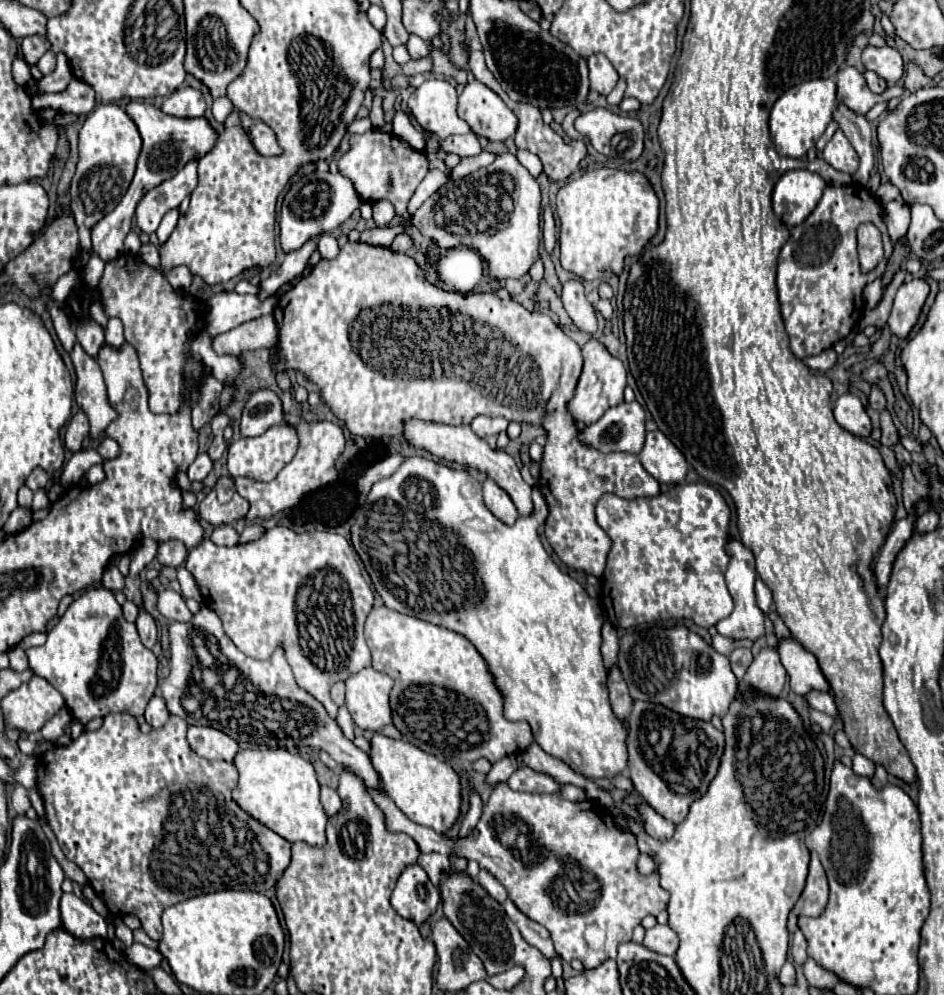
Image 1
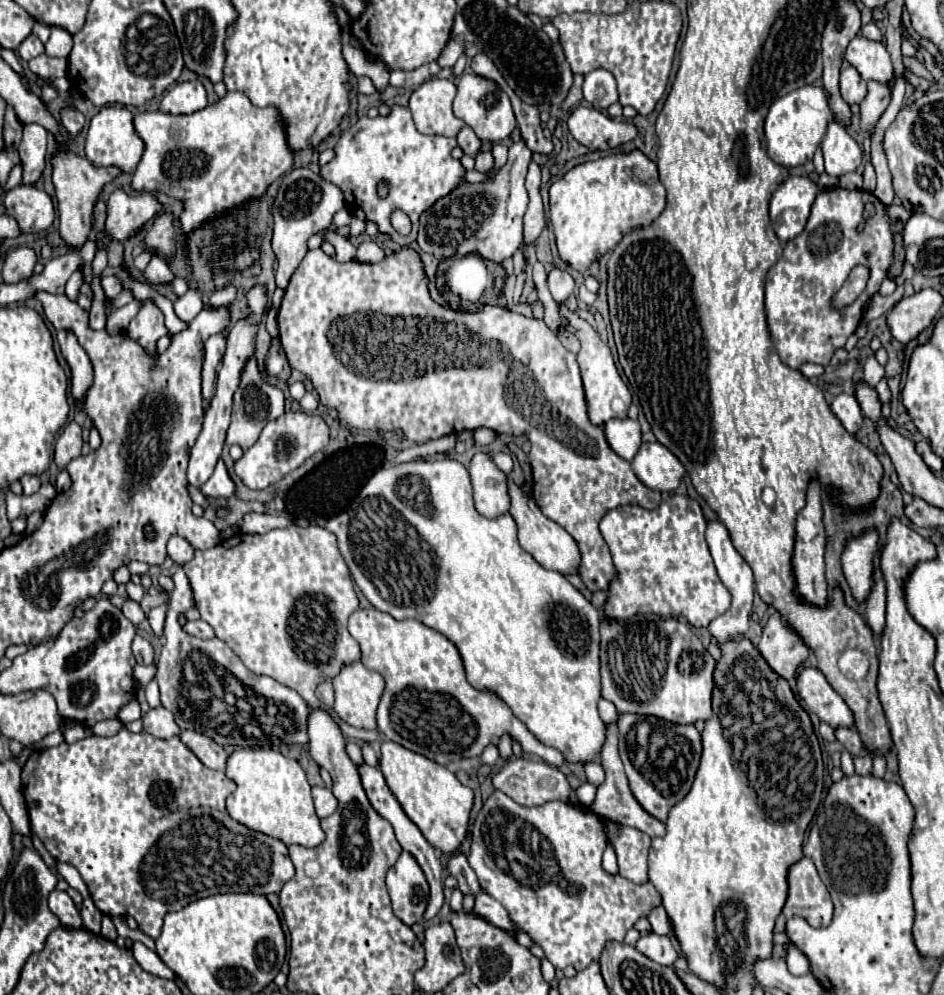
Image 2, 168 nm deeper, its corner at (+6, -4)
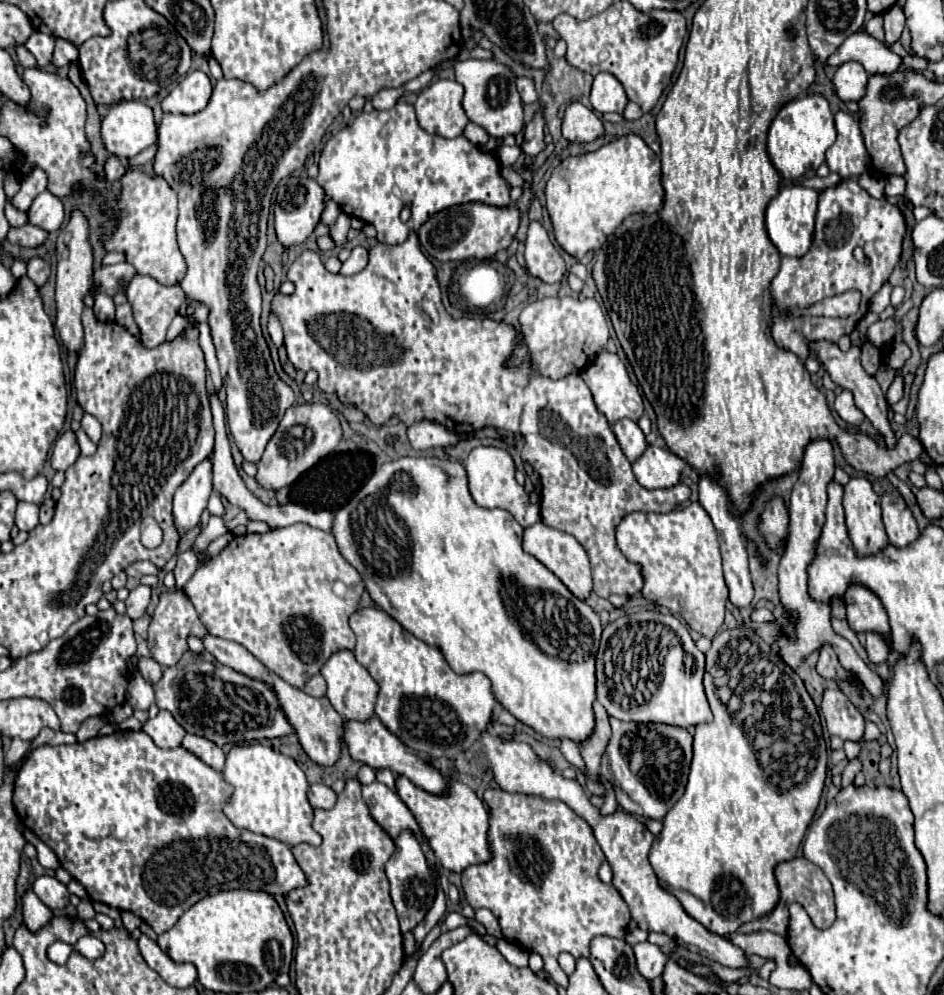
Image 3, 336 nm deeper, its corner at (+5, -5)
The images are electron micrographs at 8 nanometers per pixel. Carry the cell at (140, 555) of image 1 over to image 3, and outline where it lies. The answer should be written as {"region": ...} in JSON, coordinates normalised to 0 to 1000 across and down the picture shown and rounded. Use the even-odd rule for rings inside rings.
{"region":[[[142,565],[142,567],[138,567],[131,575],[133,575],[136,579],[148,581],[148,579],[153,579],[153,577],[167,577],[167,571],[165,571],[161,565]]]}

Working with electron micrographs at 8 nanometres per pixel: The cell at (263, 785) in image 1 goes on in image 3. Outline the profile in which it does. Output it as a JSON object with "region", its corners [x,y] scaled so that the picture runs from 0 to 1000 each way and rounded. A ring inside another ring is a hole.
{"region":[[[262,746],[248,749],[242,756],[235,778],[237,784],[248,790],[248,798],[239,806],[237,818],[250,832],[292,842],[305,850],[320,846],[337,850],[341,846],[339,838],[331,832],[333,814],[324,800],[328,789],[309,762],[274,746]]]}

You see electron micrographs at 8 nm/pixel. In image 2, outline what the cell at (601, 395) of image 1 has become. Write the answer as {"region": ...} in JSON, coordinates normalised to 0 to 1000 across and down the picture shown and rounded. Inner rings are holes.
{"region":[[[594,307],[594,321],[601,333],[609,335],[615,343],[615,351],[611,355],[611,363],[615,369],[615,379],[618,379],[618,389],[620,389],[620,403],[622,403],[622,415],[628,427],[639,427],[649,419],[662,421],[664,419],[664,411],[668,405],[668,397],[664,387],[660,385],[660,381],[656,379],[651,365],[649,365],[649,357],[645,353],[645,349],[637,343],[637,339],[632,337],[632,333],[618,323],[609,313],[601,311],[599,307]]]}

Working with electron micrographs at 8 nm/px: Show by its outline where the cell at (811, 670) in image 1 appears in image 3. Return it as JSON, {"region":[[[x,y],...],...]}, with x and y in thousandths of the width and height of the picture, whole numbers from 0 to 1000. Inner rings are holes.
{"region":[[[875,693],[871,699],[871,718],[877,726],[877,736],[892,744],[911,746],[915,740],[915,720],[890,693]]]}

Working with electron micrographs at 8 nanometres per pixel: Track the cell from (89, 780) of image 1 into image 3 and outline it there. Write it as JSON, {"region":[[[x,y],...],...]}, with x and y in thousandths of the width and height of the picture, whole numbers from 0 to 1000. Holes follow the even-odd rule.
{"region":[[[124,734],[120,738],[112,740],[102,740],[97,744],[91,746],[81,746],[74,750],[51,750],[44,748],[40,752],[34,754],[34,758],[30,760],[30,764],[23,768],[17,786],[15,786],[15,802],[13,808],[17,812],[17,818],[21,820],[21,824],[25,826],[25,830],[36,836],[49,850],[53,850],[57,854],[57,858],[64,864],[64,870],[68,874],[72,874],[78,884],[83,884],[91,896],[95,898],[97,905],[102,907],[110,907],[119,913],[125,915],[136,915],[140,919],[144,919],[146,923],[150,923],[155,929],[159,929],[165,939],[174,939],[178,933],[182,933],[186,929],[186,925],[210,905],[231,898],[235,894],[248,894],[248,892],[261,892],[261,894],[280,894],[286,898],[305,898],[311,892],[320,892],[326,890],[324,878],[320,876],[320,872],[314,868],[309,854],[305,848],[284,842],[284,840],[275,840],[269,836],[258,834],[258,842],[256,834],[250,832],[235,816],[235,810],[239,808],[239,804],[246,800],[246,792],[244,788],[237,786],[235,778],[227,772],[222,772],[220,768],[216,768],[214,764],[210,764],[210,760],[206,760],[203,756],[197,756],[197,752],[189,750],[182,754],[174,754],[167,752],[161,742],[155,736],[140,734]]]}

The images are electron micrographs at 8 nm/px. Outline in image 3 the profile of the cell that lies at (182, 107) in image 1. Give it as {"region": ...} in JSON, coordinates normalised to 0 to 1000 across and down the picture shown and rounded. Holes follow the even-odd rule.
{"region":[[[206,70],[172,101],[172,111],[182,115],[208,115],[218,109],[222,94],[225,84],[220,74]]]}

